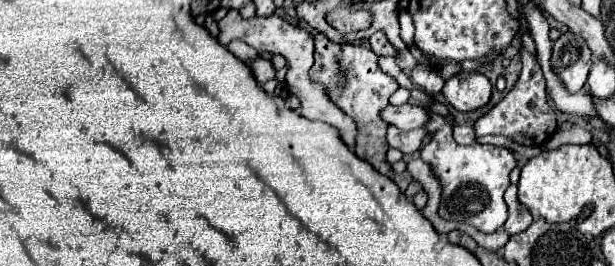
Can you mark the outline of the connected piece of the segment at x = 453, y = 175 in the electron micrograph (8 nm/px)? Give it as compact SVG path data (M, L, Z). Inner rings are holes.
M431 114L429 126L425 126L425 130L431 132L431 140L421 150L421 158L433 166L443 184L439 216L445 220L471 224L481 232L497 232L507 218L503 192L507 190L509 174L517 164L515 156L507 148L493 144L459 146L453 138L451 126L439 114Z

